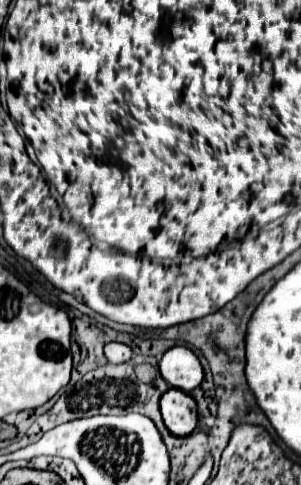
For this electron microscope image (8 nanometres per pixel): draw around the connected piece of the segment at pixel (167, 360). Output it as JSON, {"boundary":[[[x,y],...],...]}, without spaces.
{"boundary":[[[171,347],[159,361],[163,379],[185,393],[197,389],[203,381],[203,367],[199,357],[189,347]]]}

